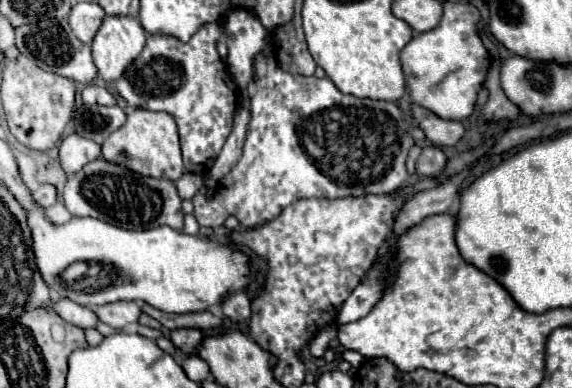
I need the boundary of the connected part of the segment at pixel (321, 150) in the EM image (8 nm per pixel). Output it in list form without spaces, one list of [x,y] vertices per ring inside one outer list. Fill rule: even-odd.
[[[273,54],[269,56],[259,55],[253,65],[253,72],[258,75],[253,79],[253,82],[249,84],[248,91],[250,91],[250,106],[249,114],[249,126],[247,126],[247,136],[245,136],[245,146],[243,146],[243,156],[241,160],[237,162],[237,166],[223,178],[223,182],[219,184],[219,188],[215,190],[213,196],[203,196],[203,194],[197,194],[193,198],[193,204],[195,204],[195,218],[199,222],[199,226],[205,226],[205,228],[219,228],[223,226],[225,218],[227,216],[235,216],[241,226],[245,228],[255,228],[255,226],[261,226],[263,222],[269,222],[273,218],[279,216],[279,212],[301,200],[301,198],[339,198],[339,196],[363,196],[363,194],[385,194],[385,192],[393,192],[397,188],[401,188],[407,180],[407,170],[405,170],[405,160],[407,160],[407,152],[409,148],[413,146],[413,138],[411,134],[407,132],[407,122],[403,120],[403,114],[401,110],[397,108],[395,102],[383,102],[383,100],[369,100],[369,98],[357,98],[357,96],[351,96],[351,94],[343,94],[339,92],[339,88],[329,80],[329,78],[315,78],[315,76],[299,76],[299,74],[289,74],[285,70],[279,68],[279,61]]]

